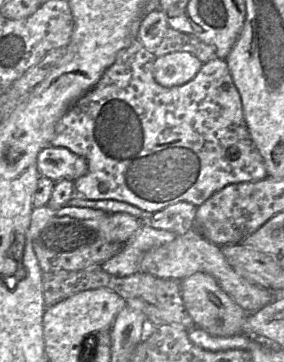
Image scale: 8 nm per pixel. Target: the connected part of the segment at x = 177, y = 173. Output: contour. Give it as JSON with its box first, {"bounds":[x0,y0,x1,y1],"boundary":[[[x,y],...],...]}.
{"bounds":[50,38,267,213],"boundary":[[[132,38],[117,53],[114,63],[104,71],[99,81],[81,96],[56,123],[50,146],[67,148],[85,158],[88,164],[87,173],[74,181],[76,194],[87,200],[118,200],[136,206],[146,213],[153,213],[180,201],[189,202],[198,207],[226,185],[265,178],[267,170],[264,160],[250,137],[244,120],[241,98],[233,83],[226,60],[215,58],[202,63],[199,72],[190,81],[178,86],[164,87],[159,85],[153,77],[155,58],[153,52],[146,49],[139,40]]]}

